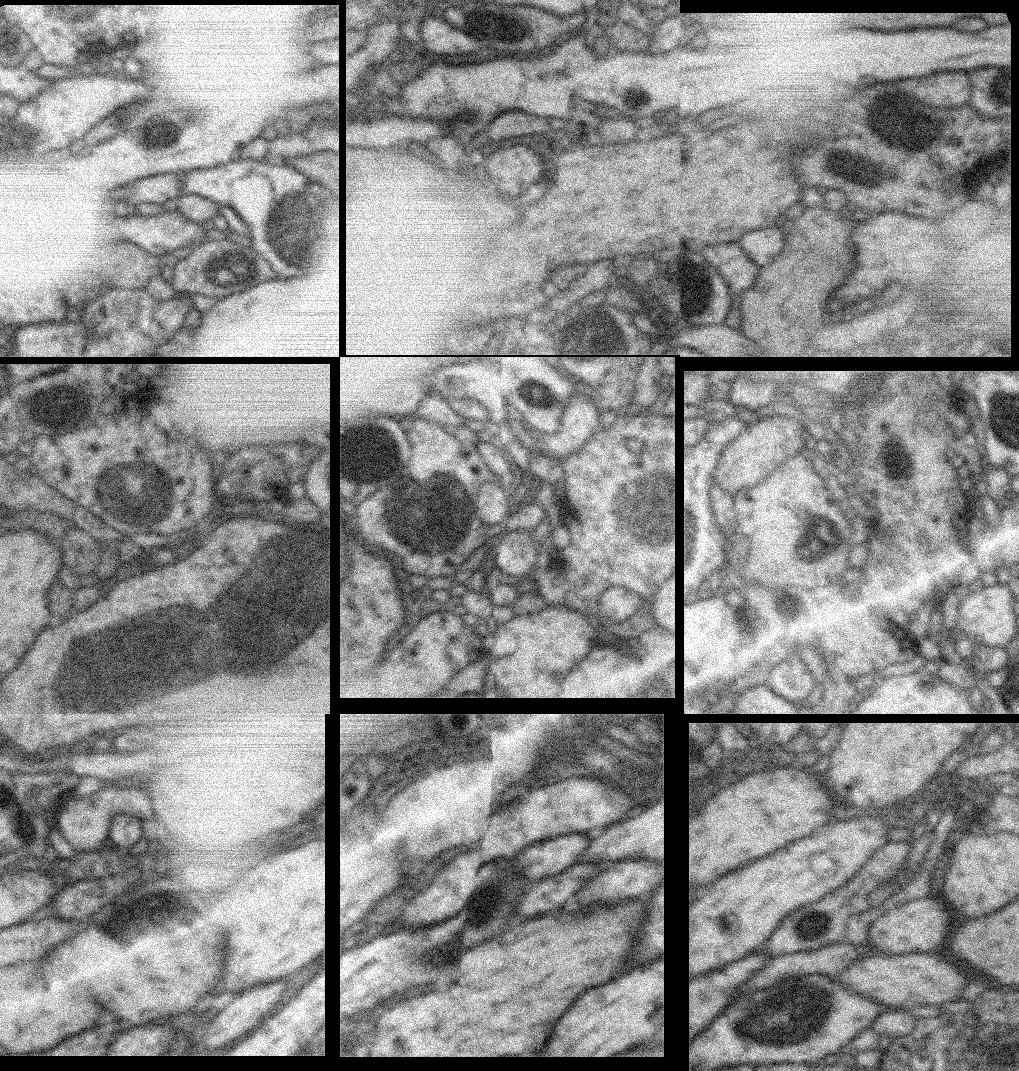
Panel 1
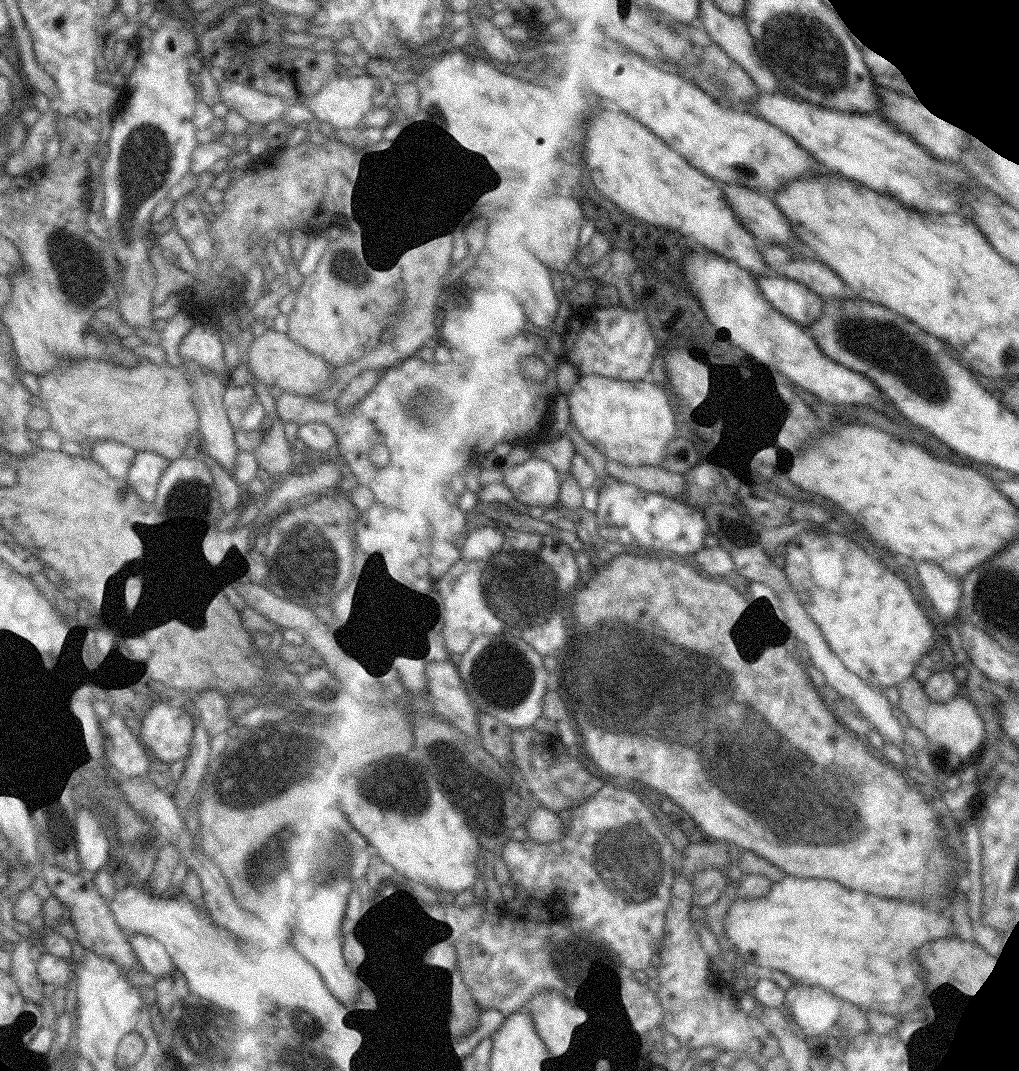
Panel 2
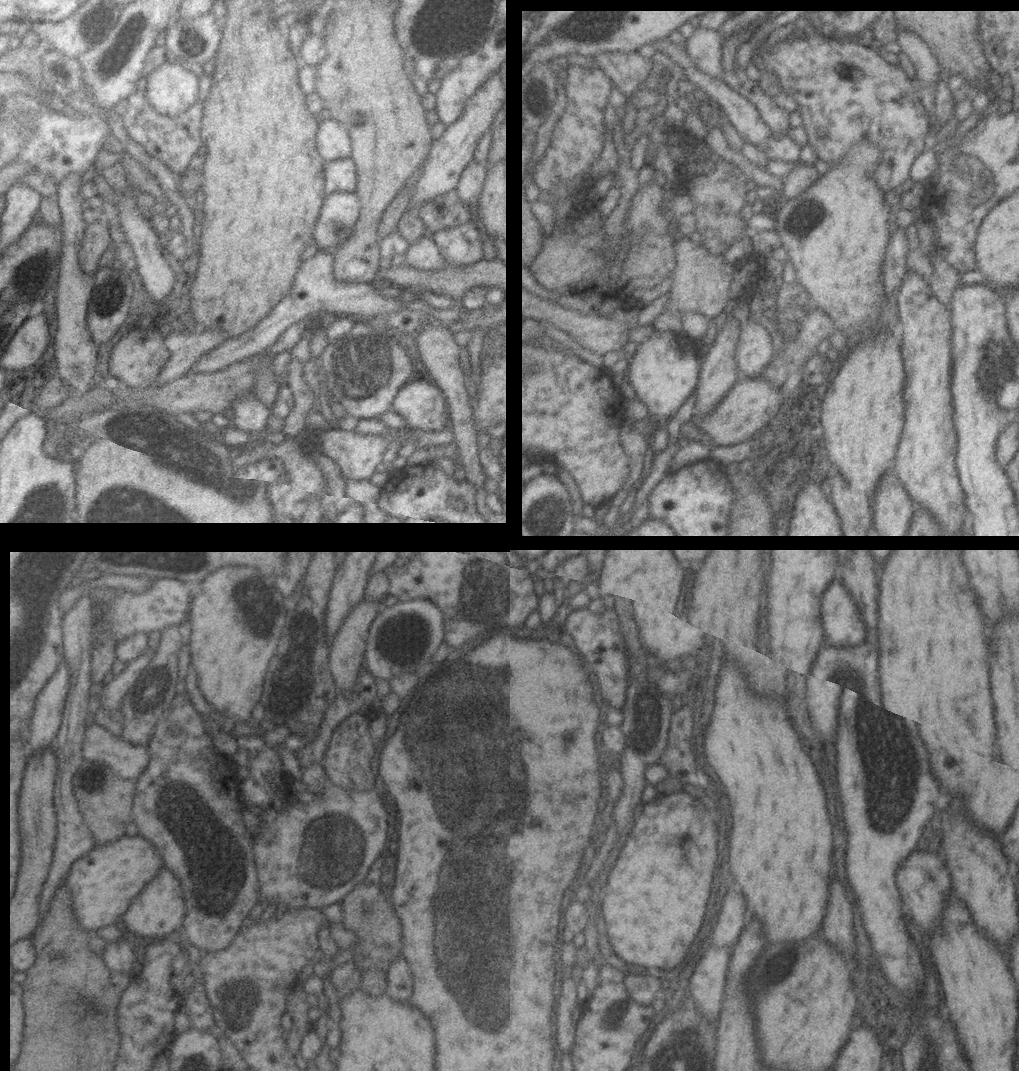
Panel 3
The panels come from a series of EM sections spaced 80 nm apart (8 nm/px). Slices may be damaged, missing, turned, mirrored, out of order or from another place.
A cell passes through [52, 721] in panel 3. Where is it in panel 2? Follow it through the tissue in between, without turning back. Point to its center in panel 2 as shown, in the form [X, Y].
[315, 861]

